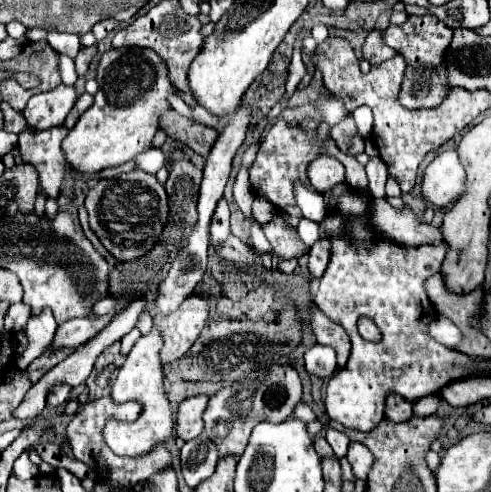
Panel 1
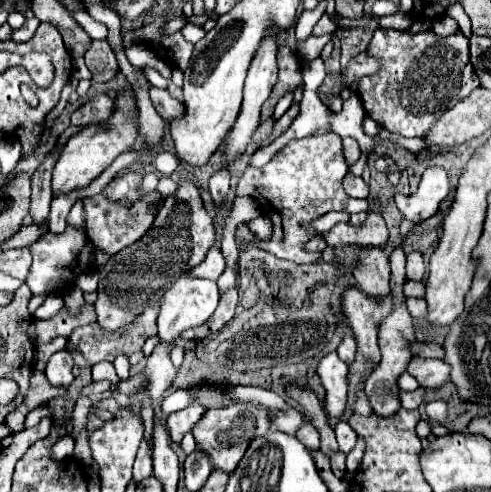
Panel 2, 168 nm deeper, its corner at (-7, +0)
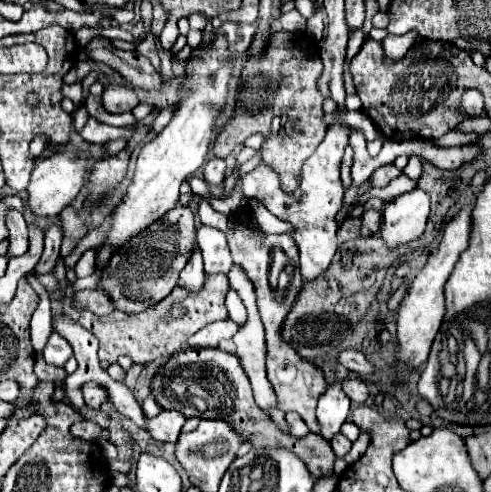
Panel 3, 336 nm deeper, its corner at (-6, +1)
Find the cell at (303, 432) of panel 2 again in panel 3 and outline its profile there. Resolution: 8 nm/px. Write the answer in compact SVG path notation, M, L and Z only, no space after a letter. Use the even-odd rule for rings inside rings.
M287 413L287 415L285 415L285 419L287 419L289 431L291 431L291 435L293 435L293 437L303 437L303 435L307 435L307 433L309 433L307 425L303 423L303 419L301 419L299 415L295 415L295 413Z

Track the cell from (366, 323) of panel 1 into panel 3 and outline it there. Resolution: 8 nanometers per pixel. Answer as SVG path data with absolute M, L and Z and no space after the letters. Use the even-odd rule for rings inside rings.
M351 379L343 385L343 391L347 391L347 397L357 403L365 403L369 399L369 389L361 379Z

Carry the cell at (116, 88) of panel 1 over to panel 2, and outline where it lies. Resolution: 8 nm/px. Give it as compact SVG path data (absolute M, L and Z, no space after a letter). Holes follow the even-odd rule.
M128 88L128 92L118 92L116 96L116 112L110 116L108 124L110 130L98 130L94 126L88 126L86 130L74 134L66 148L62 150L54 170L52 170L52 196L60 194L70 194L78 188L88 186L94 178L98 178L122 152L130 148L130 144L136 138L136 124L138 124L138 114L136 114L136 100L134 92Z

